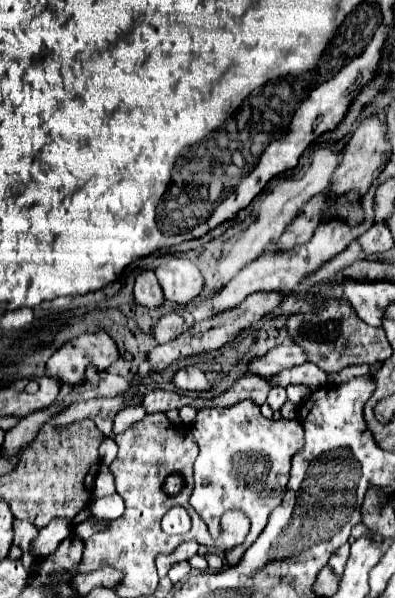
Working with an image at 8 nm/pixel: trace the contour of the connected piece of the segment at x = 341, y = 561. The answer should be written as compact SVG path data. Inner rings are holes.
M345 543L337 553L333 553L333 557L329 559L329 565L331 565L331 569L333 569L335 573L341 575L347 559L349 559L349 543Z

